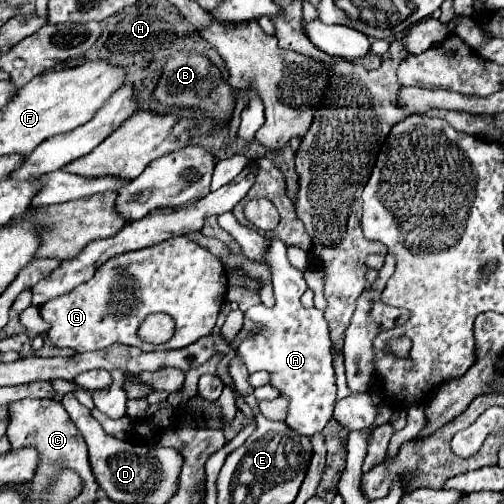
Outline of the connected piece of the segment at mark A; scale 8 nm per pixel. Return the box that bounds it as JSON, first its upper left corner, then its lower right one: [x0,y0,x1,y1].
[239,239,337,437]

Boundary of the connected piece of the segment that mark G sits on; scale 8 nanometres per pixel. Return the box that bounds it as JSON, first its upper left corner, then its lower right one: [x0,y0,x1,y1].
[39,237,227,353]

